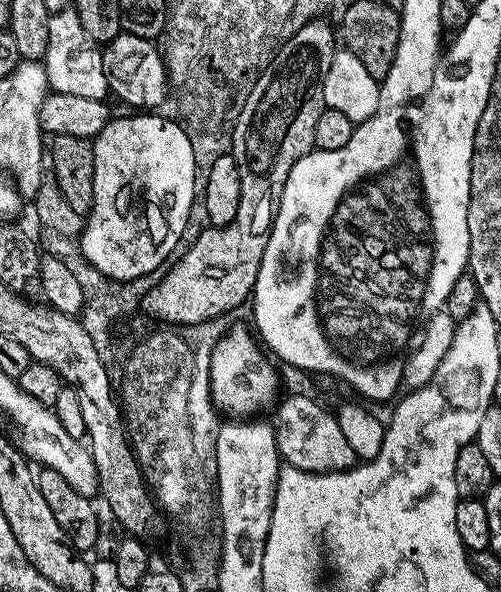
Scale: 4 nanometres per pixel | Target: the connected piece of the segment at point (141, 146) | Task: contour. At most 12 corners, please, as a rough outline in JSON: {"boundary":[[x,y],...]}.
{"boundary":[[112,116],[78,237],[113,283],[155,275],[190,213],[175,117]]}

